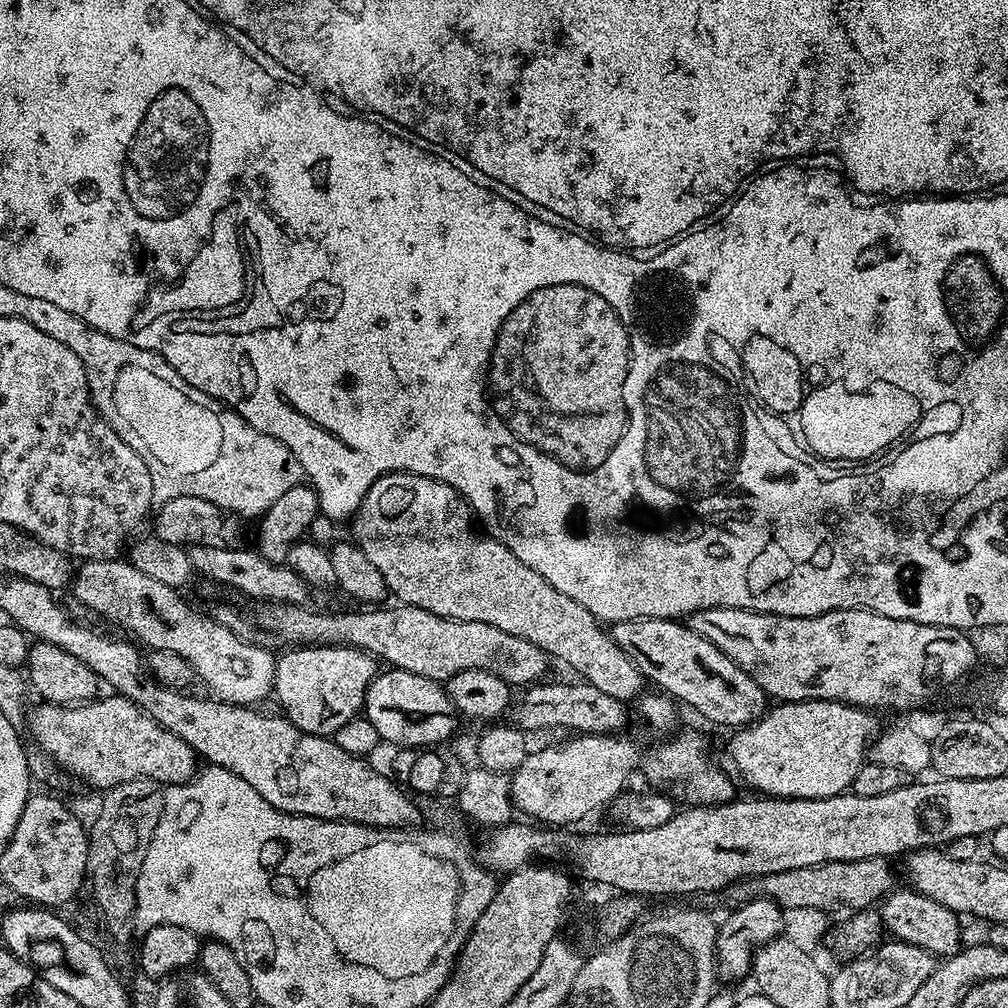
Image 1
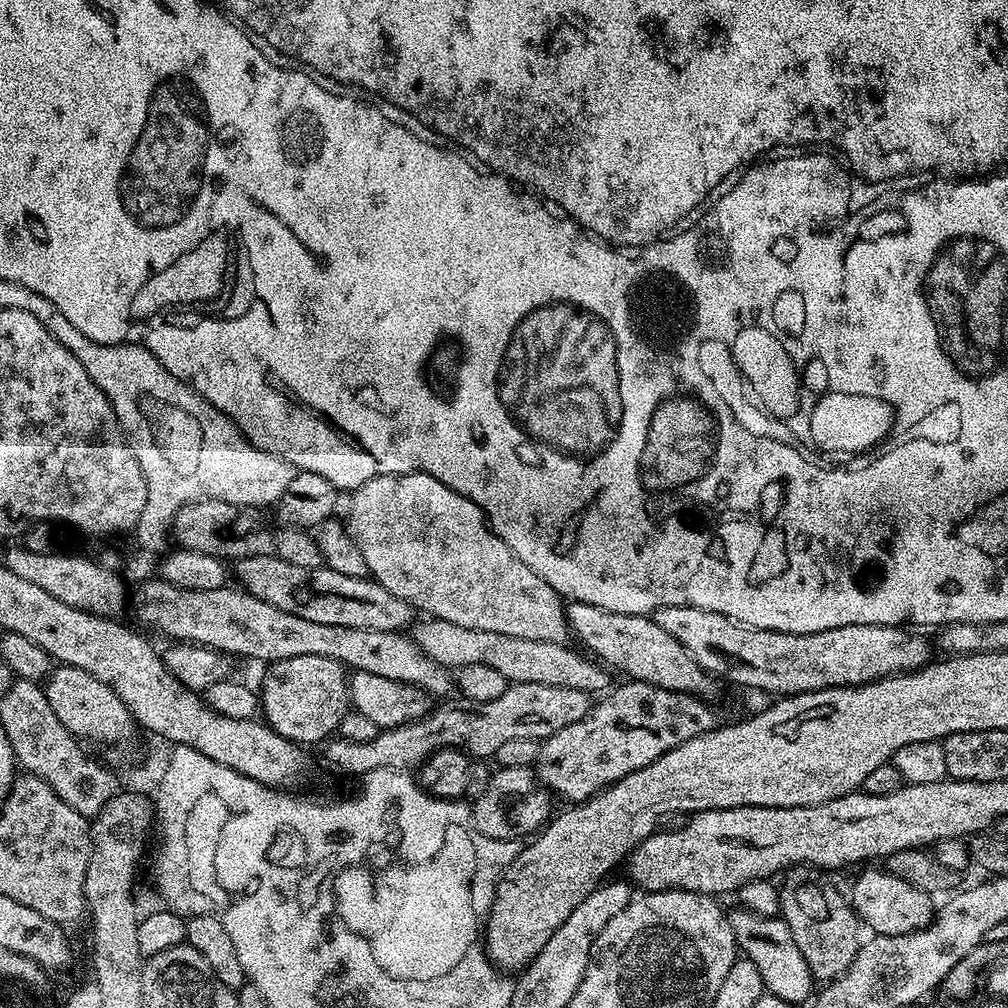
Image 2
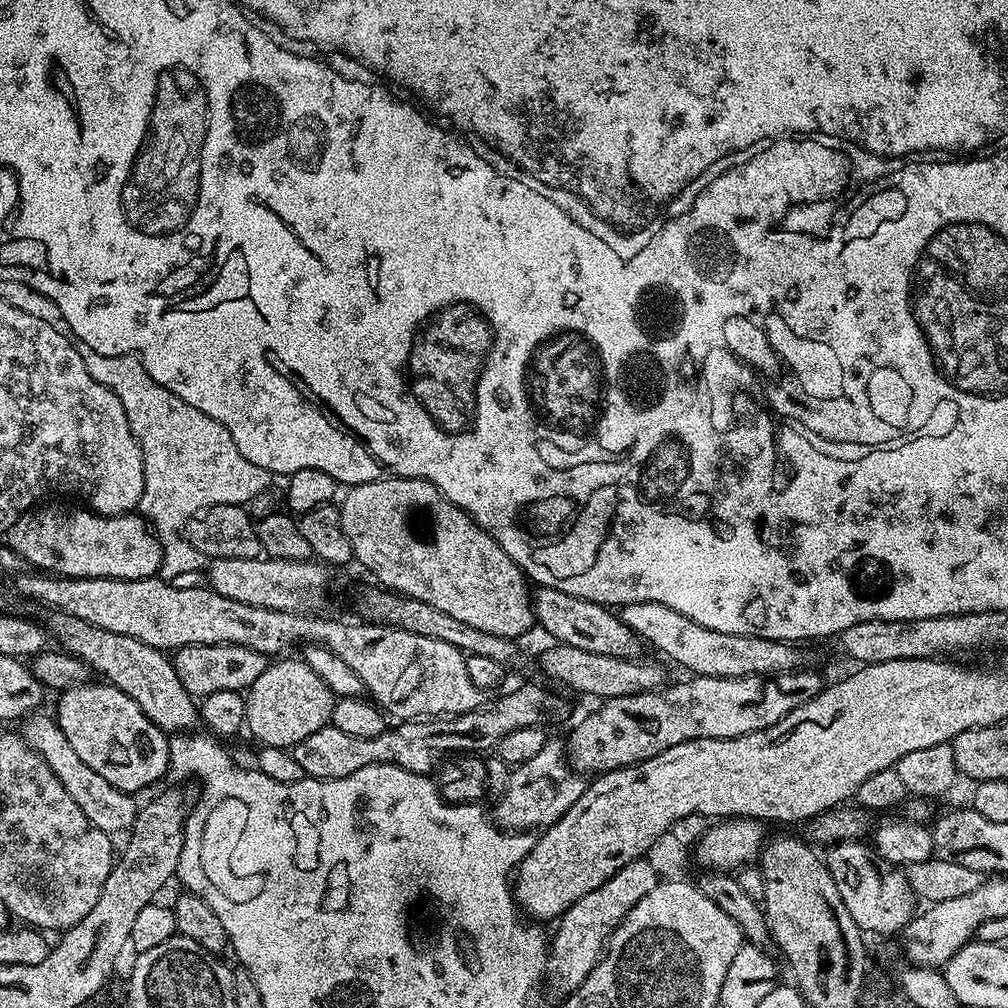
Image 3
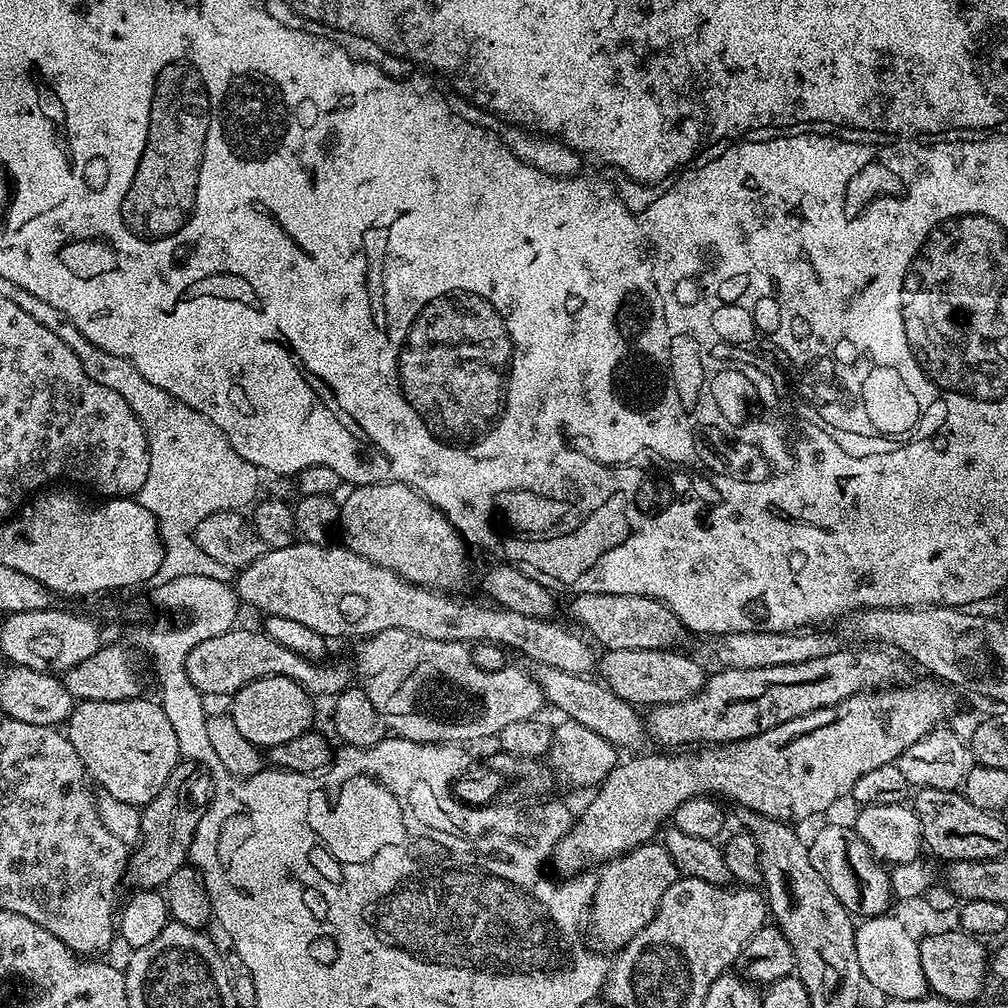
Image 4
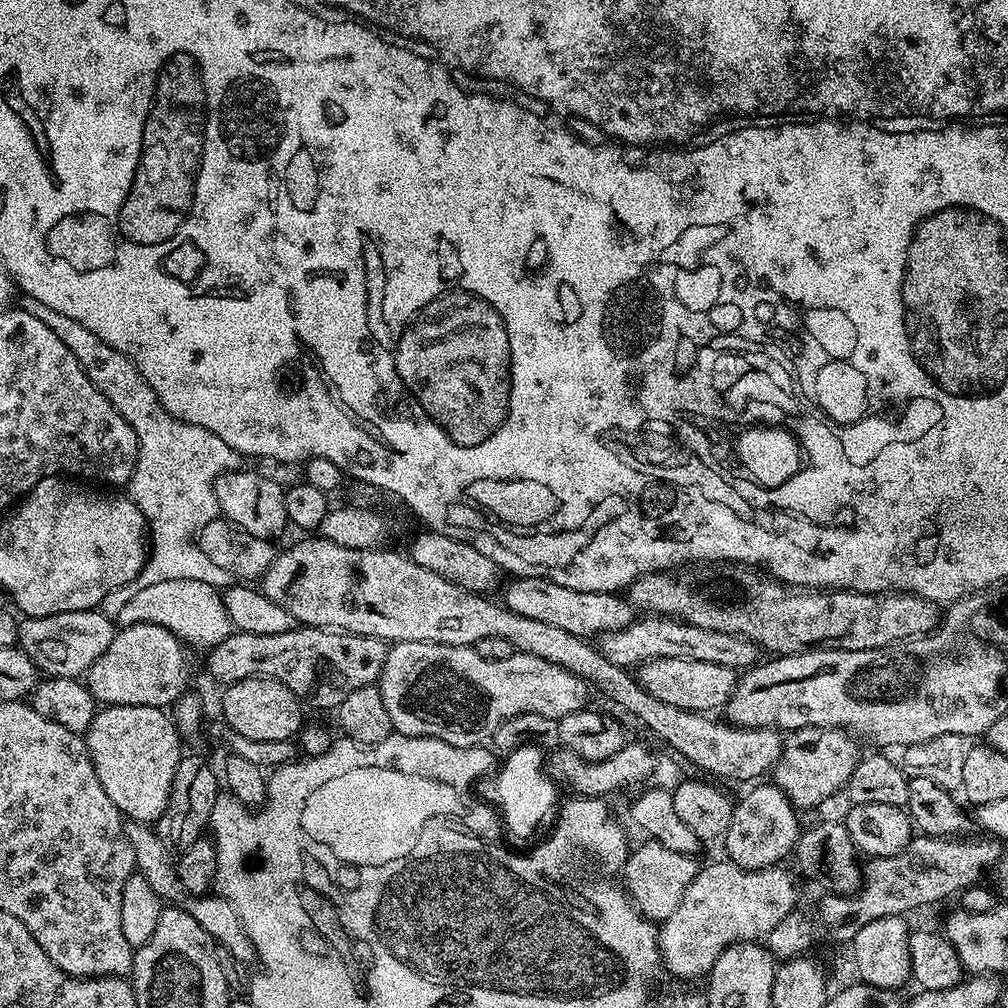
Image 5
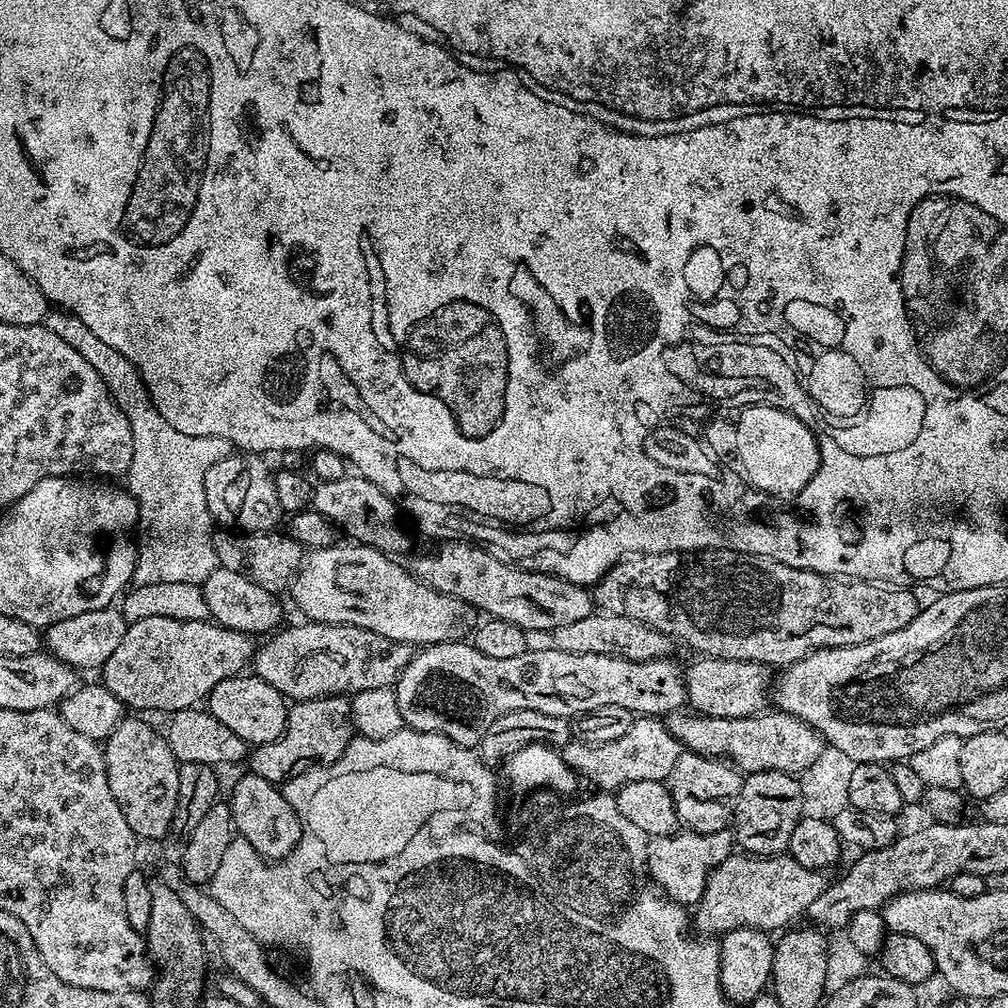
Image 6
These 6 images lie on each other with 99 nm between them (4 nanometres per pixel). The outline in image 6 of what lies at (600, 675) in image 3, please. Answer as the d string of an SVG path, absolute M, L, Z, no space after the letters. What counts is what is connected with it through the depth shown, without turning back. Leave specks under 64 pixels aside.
M717 656L696 658L692 665L684 668L684 682L688 686L687 703L693 713L702 716L714 718L754 716L770 700L768 672L769 669L765 665L753 660L727 660Z

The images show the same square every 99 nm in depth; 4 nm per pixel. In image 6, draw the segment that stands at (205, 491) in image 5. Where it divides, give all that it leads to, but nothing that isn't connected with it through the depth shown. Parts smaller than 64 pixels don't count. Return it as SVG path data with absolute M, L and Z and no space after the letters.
M63 310L49 311L44 317L44 327L54 330L62 342L74 346L94 370L106 382L108 392L114 398L114 402L126 414L126 422L130 422L130 434L134 438L134 458L130 458L130 470L126 477L126 490L136 499L138 506L138 543L136 545L136 565L132 575L132 584L146 586L154 582L190 582L203 585L204 579L218 567L216 563L216 550L214 547L214 521L212 512L206 506L206 470L214 466L222 458L231 456L234 449L226 438L214 438L213 436L195 436L194 434L182 434L182 430L174 430L162 414L154 406L150 394L144 385L144 379L140 371L134 367L118 350L106 346L102 338L98 338L83 324L82 318Z

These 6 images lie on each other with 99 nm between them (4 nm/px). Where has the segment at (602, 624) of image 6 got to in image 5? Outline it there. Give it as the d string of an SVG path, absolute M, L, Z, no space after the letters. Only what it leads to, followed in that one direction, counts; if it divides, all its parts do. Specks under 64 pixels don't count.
M648 614L617 632L606 632L599 637L598 649L614 666L635 670L648 660L658 658L690 658L690 662L714 662L737 670L756 667L762 660L760 645L744 636L722 634L716 630L702 630L702 626L686 624L682 620L659 614Z

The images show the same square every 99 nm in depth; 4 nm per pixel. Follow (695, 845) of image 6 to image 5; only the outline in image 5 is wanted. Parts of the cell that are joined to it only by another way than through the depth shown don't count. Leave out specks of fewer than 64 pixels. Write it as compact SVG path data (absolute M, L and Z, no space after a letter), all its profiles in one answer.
M645 839L631 849L628 853L628 860L624 864L622 873L626 881L626 891L629 900L636 907L636 911L646 919L653 922L662 922L678 910L678 902L682 902L682 894L686 894L686 886L694 882L698 871L696 856L678 854L674 850L666 850L656 840Z

